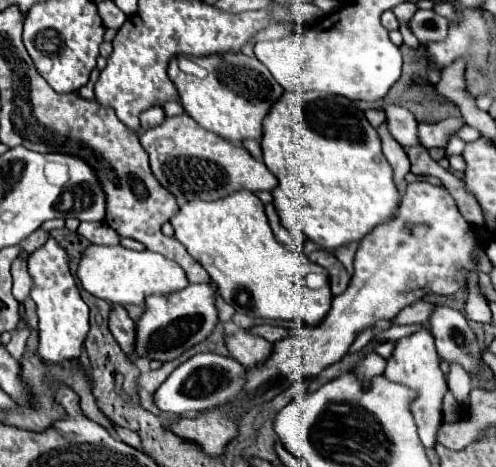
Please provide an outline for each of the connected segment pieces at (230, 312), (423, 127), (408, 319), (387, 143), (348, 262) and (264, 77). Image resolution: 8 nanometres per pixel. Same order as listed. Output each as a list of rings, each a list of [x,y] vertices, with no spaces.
[[[216,288],[216,306],[218,306],[218,320],[220,322],[226,322],[226,320],[230,320],[232,316],[234,316],[234,308],[230,306],[230,304],[226,304],[222,298],[220,298],[220,294],[218,294],[218,288]]]
[[[448,118],[444,122],[436,122],[436,124],[420,124],[418,126],[418,140],[424,148],[436,148],[446,144],[446,136],[450,130],[458,128],[462,122],[458,122],[456,118]]]
[[[416,302],[404,310],[400,310],[396,314],[396,318],[392,320],[392,324],[398,324],[398,326],[410,326],[410,324],[426,324],[428,322],[428,316],[432,312],[434,304],[432,302]]]
[[[382,124],[378,128],[378,134],[382,140],[382,152],[394,170],[394,182],[400,184],[404,180],[404,176],[410,172],[410,162],[402,150],[402,146],[398,142],[394,142],[394,138],[390,138],[390,134],[386,134],[386,124]]]
[[[355,242],[347,246],[338,248],[333,252],[334,256],[336,256],[338,260],[340,260],[341,264],[344,266],[344,268],[346,268],[350,276],[352,276],[354,273],[353,262],[358,246],[359,246],[359,242]]]
[[[210,54],[202,58],[192,58],[196,64],[208,70],[208,76],[204,80],[184,74],[176,58],[168,64],[168,78],[174,82],[180,104],[184,106],[186,114],[192,116],[202,128],[230,140],[230,142],[242,142],[248,138],[260,138],[262,134],[262,120],[268,114],[270,106],[282,96],[282,88],[278,82],[274,82],[272,74],[258,62],[254,56],[238,54]]]

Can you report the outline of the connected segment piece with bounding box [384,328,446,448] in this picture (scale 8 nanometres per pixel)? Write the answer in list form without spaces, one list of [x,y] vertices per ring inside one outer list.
[[[422,328],[420,332],[414,332],[410,336],[396,340],[394,352],[388,358],[384,376],[390,382],[408,386],[410,390],[416,392],[416,398],[410,404],[410,410],[414,414],[414,420],[416,420],[416,426],[418,426],[418,436],[420,436],[422,444],[426,448],[432,448],[436,444],[438,426],[442,424],[442,398],[444,398],[444,392],[446,392],[446,380],[444,380],[444,374],[440,370],[440,358],[438,358],[432,334],[426,328]]]

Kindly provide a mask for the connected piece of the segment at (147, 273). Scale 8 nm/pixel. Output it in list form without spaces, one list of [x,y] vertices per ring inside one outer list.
[[[90,244],[82,254],[84,256],[80,258],[80,264],[78,264],[78,278],[84,290],[110,304],[144,306],[144,300],[150,294],[170,294],[170,292],[182,290],[188,284],[184,270],[176,262],[150,250],[136,252],[120,244],[118,246]]]

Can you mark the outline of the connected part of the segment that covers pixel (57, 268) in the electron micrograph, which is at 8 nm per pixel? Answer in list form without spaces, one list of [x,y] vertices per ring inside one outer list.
[[[54,238],[42,250],[36,250],[28,258],[28,272],[34,278],[34,288],[30,298],[38,306],[38,356],[46,364],[62,364],[78,360],[82,354],[84,338],[90,330],[88,324],[88,306],[82,302],[76,282],[68,270],[66,252],[58,246]]]

